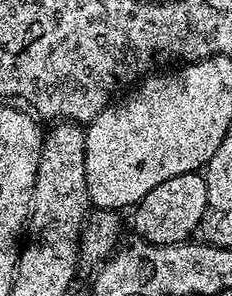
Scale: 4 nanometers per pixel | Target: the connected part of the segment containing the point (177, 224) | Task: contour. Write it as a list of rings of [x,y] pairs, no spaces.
[[[184,173],[180,177],[168,177],[161,185],[156,185],[133,208],[134,227],[137,238],[155,245],[185,243],[190,235],[199,230],[206,204],[206,180],[198,173]]]

